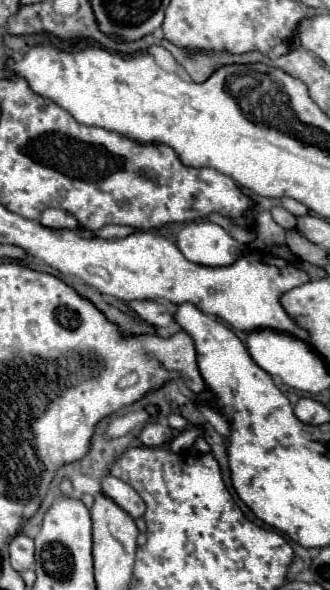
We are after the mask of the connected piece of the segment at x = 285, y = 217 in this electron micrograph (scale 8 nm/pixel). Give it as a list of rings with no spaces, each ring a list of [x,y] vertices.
[[[276,206],[272,208],[271,214],[274,221],[285,230],[290,230],[296,227],[297,221],[295,216],[283,207]]]

